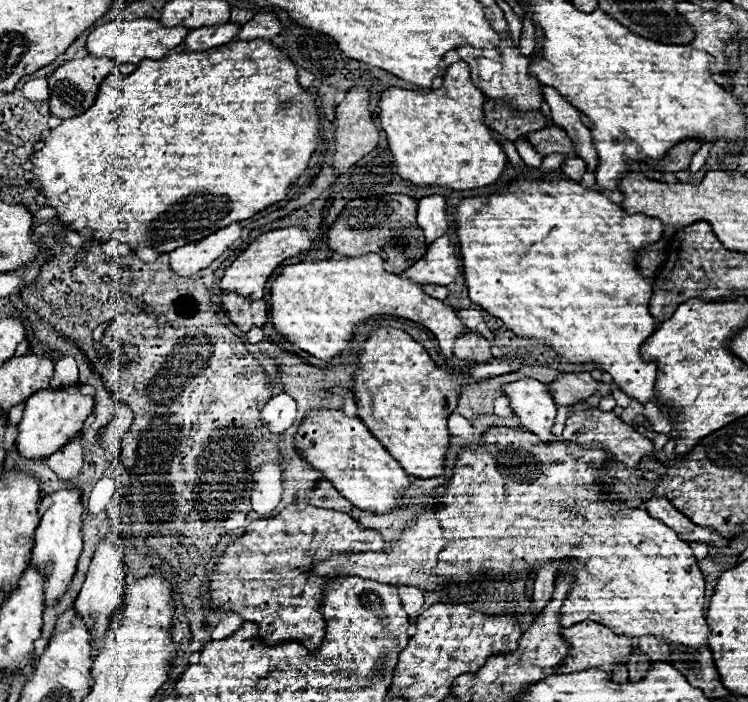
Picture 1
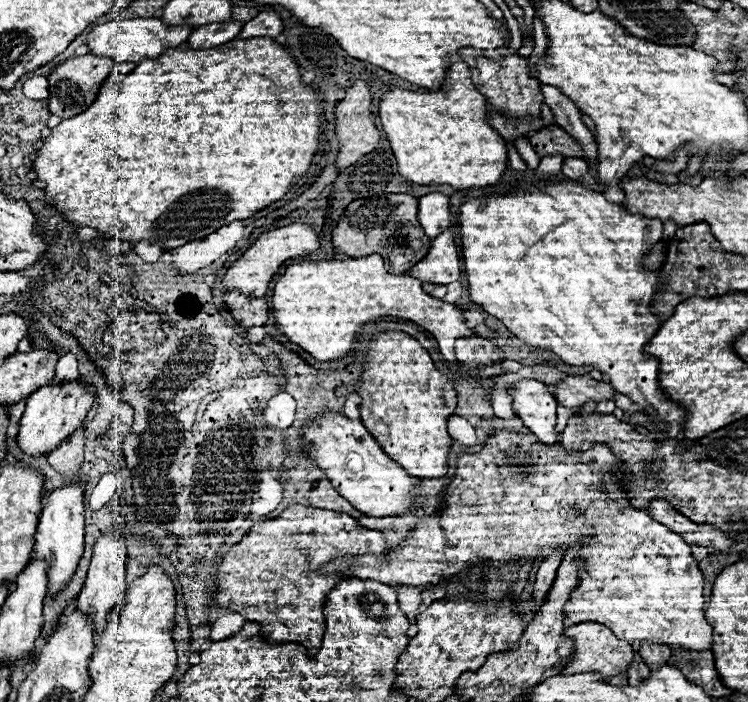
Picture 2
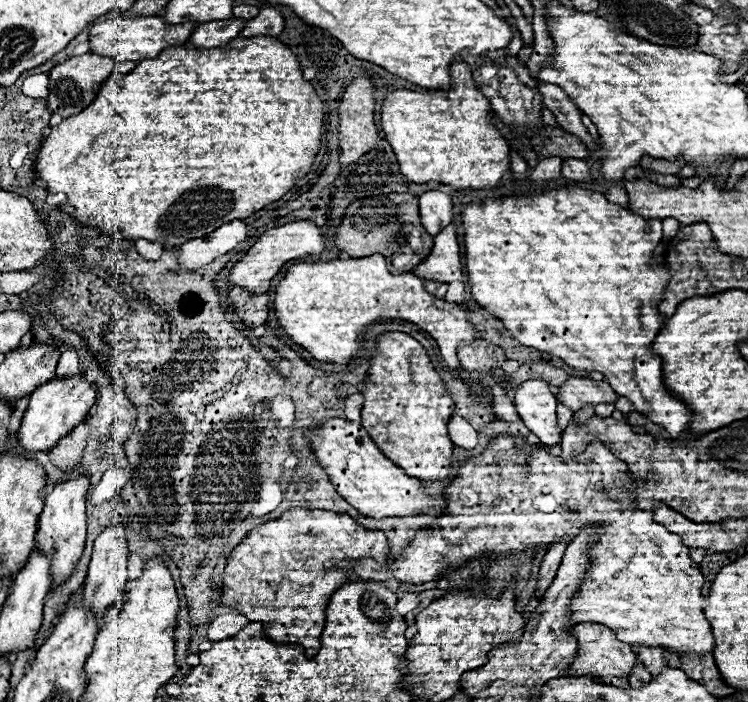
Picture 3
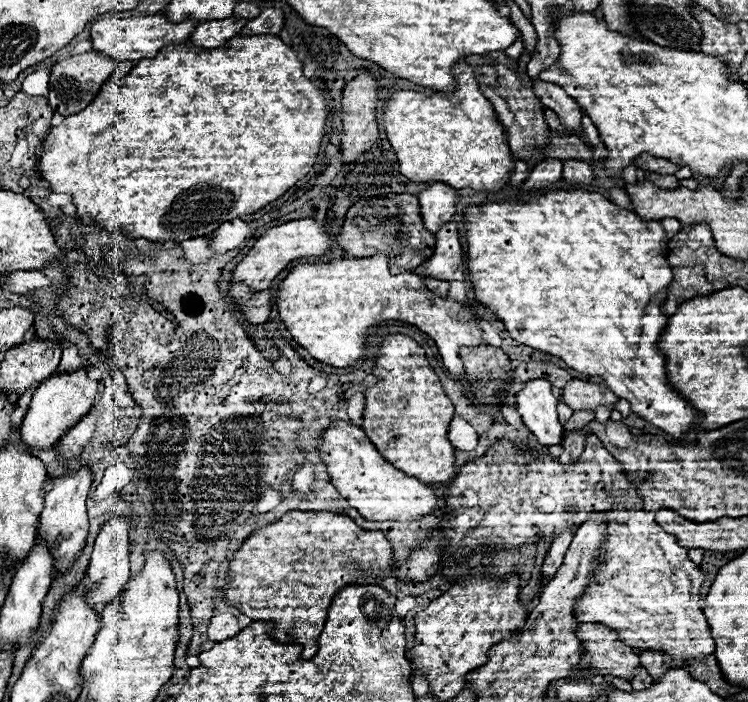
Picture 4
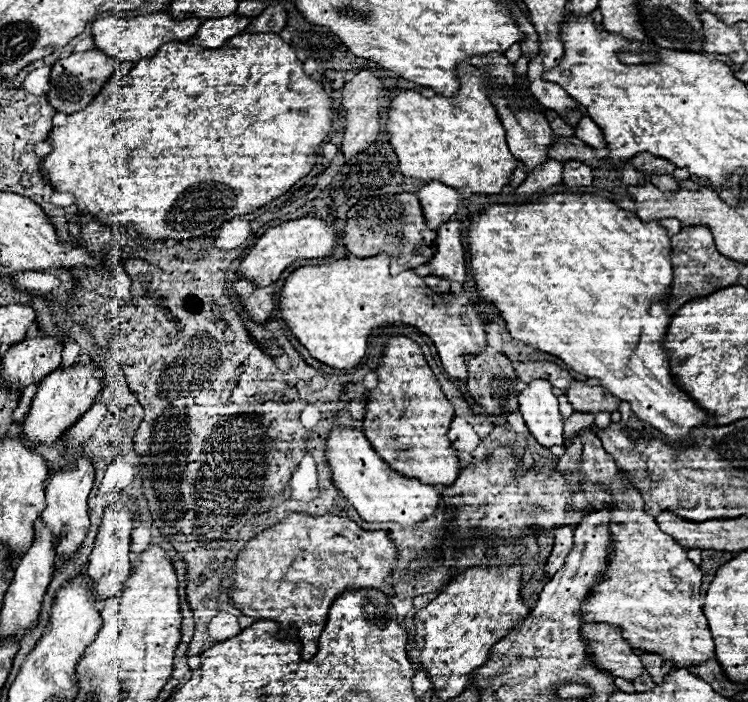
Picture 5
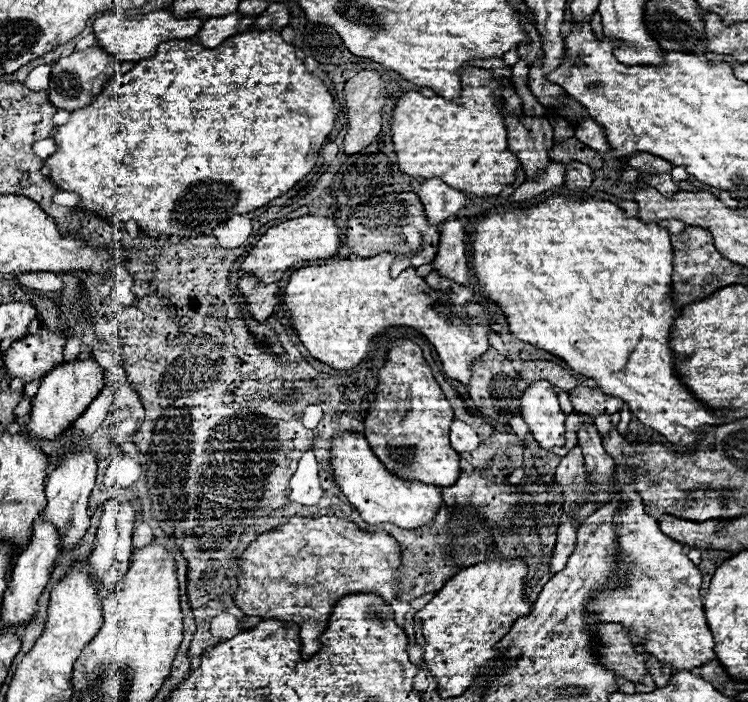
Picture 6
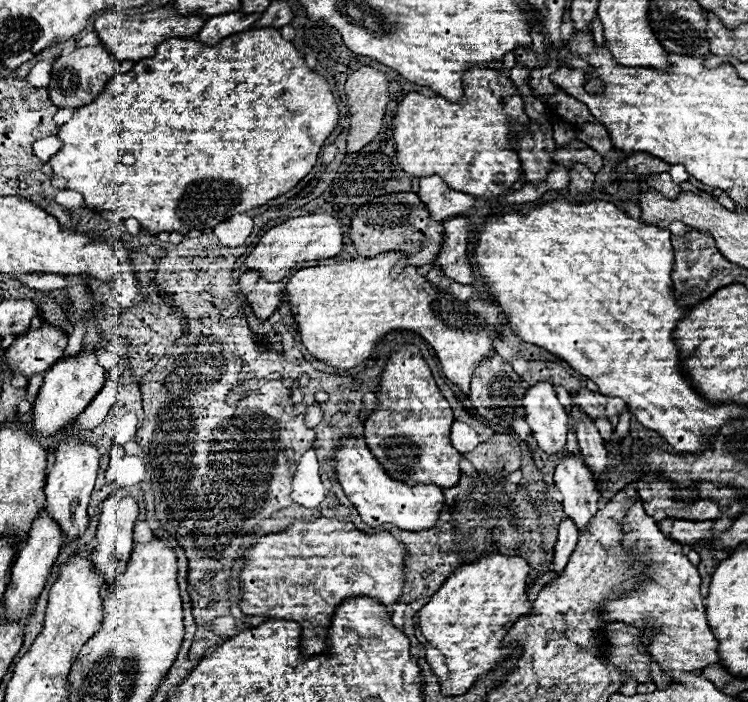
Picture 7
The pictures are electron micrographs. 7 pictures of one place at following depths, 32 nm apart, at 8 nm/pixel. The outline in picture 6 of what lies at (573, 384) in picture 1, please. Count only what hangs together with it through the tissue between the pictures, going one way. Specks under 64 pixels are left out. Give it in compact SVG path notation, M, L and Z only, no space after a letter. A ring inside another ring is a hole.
M576 386L570 392L570 402L576 412L598 416L598 414L614 414L620 412L622 400L614 398L610 394L604 394L600 388L588 388L588 386Z

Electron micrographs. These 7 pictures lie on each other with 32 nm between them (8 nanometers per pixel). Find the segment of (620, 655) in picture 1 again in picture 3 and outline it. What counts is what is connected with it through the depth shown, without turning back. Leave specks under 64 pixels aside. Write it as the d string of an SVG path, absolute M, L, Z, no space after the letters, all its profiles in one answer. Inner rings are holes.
M594 622L572 626L570 634L578 640L578 656L570 674L598 674L598 676L630 676L636 654L628 644L620 642L616 634Z

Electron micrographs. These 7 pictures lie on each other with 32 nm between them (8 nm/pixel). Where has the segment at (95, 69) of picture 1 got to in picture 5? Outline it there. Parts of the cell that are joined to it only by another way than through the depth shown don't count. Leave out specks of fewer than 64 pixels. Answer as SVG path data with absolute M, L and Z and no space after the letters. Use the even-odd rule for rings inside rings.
M96 48L58 60L52 66L52 74L50 74L50 92L48 92L50 104L54 106L56 112L64 112L64 114L72 114L72 112L82 110L84 106L88 106L96 98L96 94L102 90L102 86L114 76L118 64L120 62L116 58L104 54Z

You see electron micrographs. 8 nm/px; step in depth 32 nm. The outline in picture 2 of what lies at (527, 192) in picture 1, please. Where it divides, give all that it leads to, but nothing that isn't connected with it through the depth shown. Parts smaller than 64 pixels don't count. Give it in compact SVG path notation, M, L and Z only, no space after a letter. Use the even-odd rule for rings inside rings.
M546 180L542 184L528 184L528 182L520 182L510 194L502 194L502 196L490 196L490 198L472 198L466 200L460 206L458 212L458 226L460 226L460 242L462 242L462 256L464 256L464 270L466 270L466 280L468 280L468 288L470 288L470 298L472 302L480 304L488 314L496 316L498 320L504 322L504 326L516 334L520 340L524 340L530 346L536 348L548 348L554 354L558 354L566 364L574 364L574 366L594 366L596 370L604 372L610 376L610 384L620 392L626 394L632 402L636 402L640 408L646 406L654 406L658 410L658 418L670 424L670 436L676 436L680 432L680 424L684 422L684 410L666 400L658 388L658 360L648 358L646 354L642 354L644 344L656 334L656 330L660 328L658 318L650 312L650 300L654 298L654 294L658 292L658 272L646 272L642 266L642 258L644 254L650 252L650 248L662 238L662 222L656 218L646 218L640 214L628 214L622 206L608 202L600 192L594 190L586 190L576 182L554 182L554 180Z

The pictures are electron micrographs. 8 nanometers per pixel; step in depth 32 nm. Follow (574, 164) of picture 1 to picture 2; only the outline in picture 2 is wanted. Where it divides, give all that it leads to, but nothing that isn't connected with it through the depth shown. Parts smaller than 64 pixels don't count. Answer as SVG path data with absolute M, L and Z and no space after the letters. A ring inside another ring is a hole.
M566 158L562 164L562 174L570 180L580 180L588 172L588 164L582 158Z

